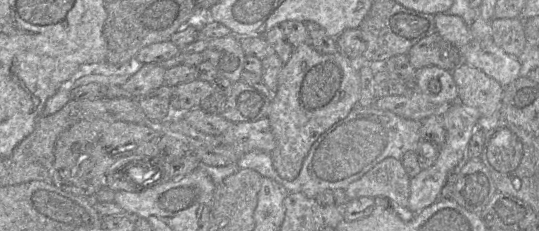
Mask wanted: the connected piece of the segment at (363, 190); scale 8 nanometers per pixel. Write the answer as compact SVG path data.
M385 158L345 189L348 200L360 197L383 197L394 201L399 209L407 208L410 177L400 160Z

